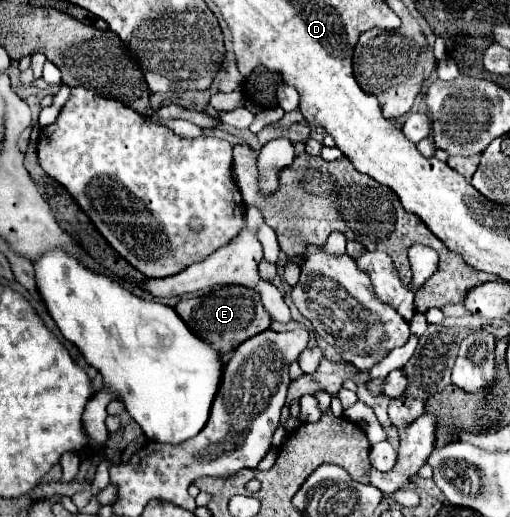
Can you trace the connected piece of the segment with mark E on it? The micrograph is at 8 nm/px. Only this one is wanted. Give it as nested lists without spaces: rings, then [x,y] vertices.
[[[225,285],[201,297],[181,299],[175,311],[197,337],[205,339],[207,343],[213,343],[217,349],[221,349],[223,355],[227,355],[231,349],[241,345],[243,341],[251,339],[253,335],[269,329],[271,325],[271,317],[261,305],[261,295],[255,289],[239,287],[239,285]]]

